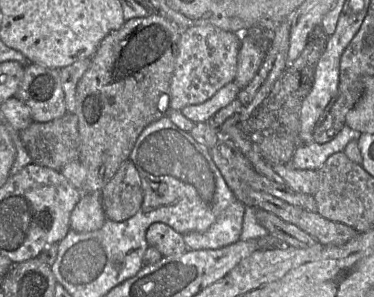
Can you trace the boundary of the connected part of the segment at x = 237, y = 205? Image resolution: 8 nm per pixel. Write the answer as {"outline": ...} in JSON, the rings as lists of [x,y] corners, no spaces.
{"outline":[[[235,200],[207,231],[183,234],[187,250],[218,249],[237,242],[245,208],[245,205]]]}

